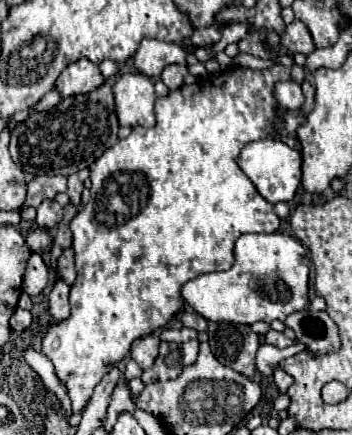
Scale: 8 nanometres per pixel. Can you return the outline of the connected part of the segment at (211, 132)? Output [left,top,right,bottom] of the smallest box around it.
[43,64,307,412]

